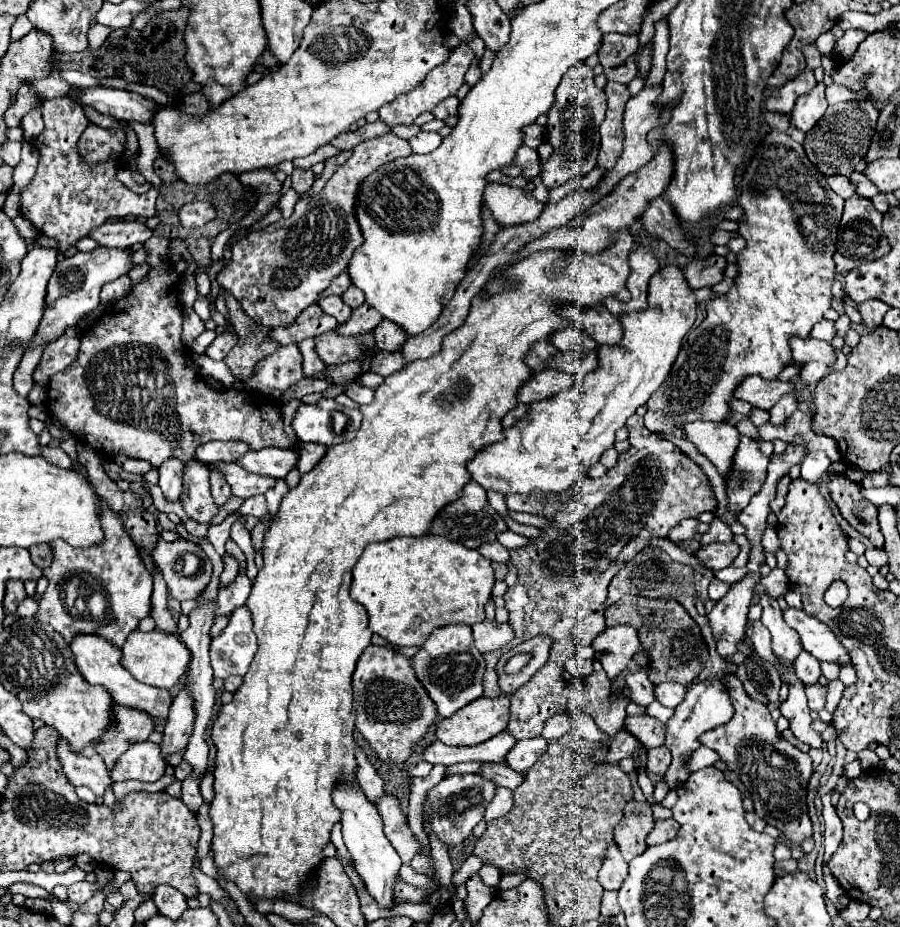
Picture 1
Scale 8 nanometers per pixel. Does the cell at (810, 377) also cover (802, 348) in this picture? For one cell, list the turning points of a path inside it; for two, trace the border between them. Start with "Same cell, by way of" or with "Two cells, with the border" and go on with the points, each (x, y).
Two cells, with the border (802, 364), (811, 361), (818, 361), (824, 363), (831, 371)

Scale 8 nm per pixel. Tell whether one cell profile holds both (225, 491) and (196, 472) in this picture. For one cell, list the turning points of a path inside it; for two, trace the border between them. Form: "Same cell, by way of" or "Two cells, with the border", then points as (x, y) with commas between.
Two cells, with the border (209, 465), (208, 478), (210, 479), (211, 493), (215, 498), (215, 503), (217, 503), (219, 507)

